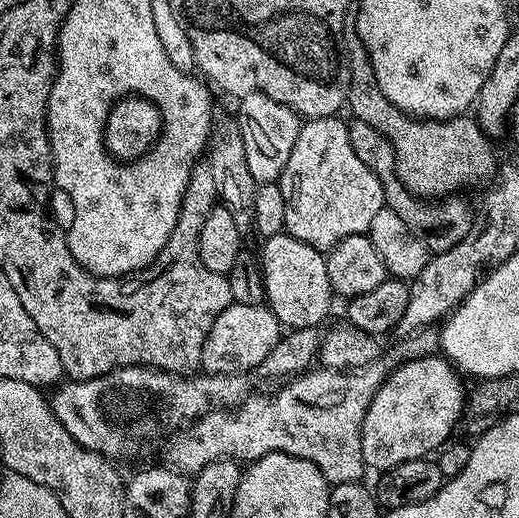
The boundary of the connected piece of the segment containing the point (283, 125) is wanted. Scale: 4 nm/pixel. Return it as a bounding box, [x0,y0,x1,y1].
[235,93,302,183]

